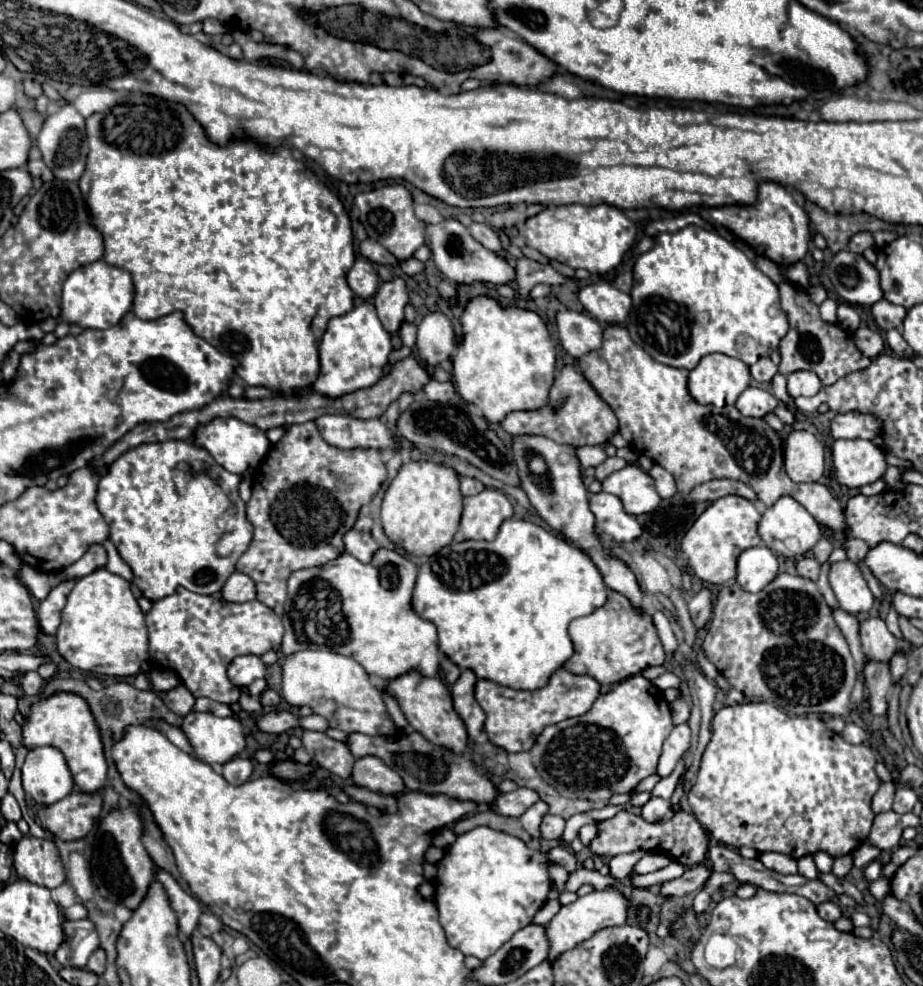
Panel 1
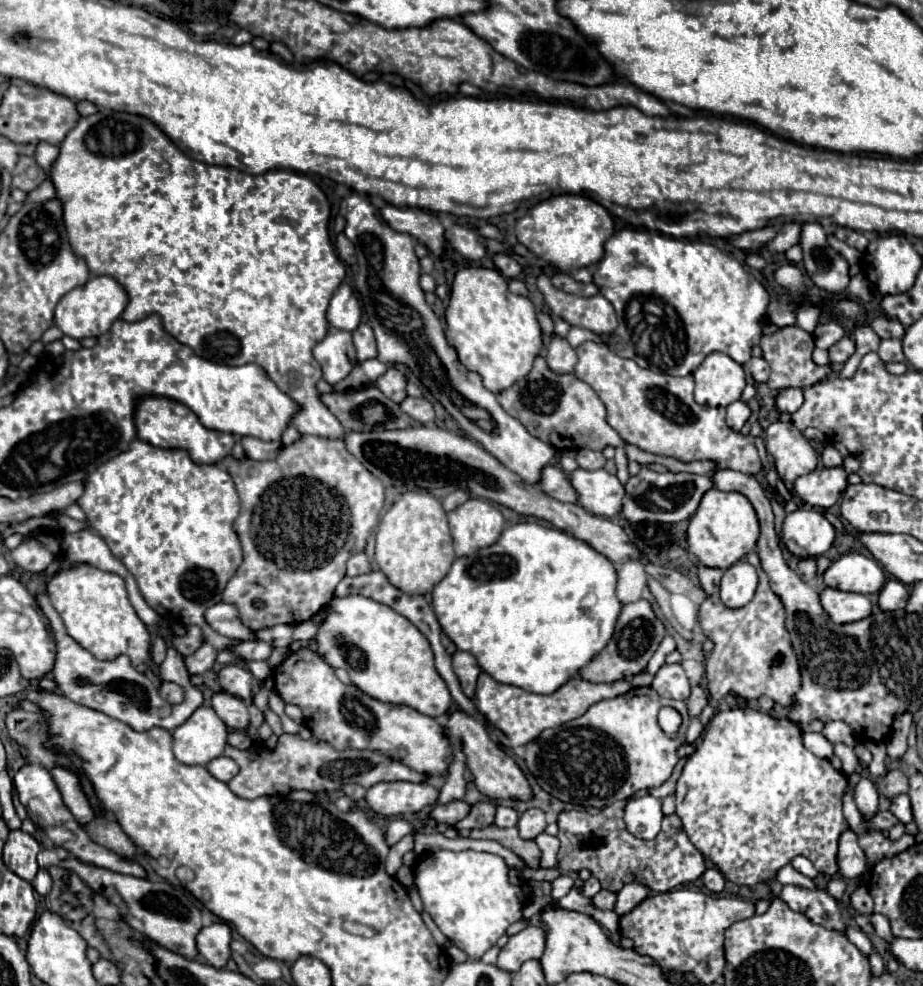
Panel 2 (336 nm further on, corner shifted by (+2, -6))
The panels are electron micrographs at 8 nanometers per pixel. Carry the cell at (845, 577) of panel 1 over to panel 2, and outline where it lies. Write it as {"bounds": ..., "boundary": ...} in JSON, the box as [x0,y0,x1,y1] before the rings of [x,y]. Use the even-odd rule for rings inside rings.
{"bounds":[821,586,871,624],"boundary":[[[829,586],[821,592],[821,604],[831,620],[837,624],[857,622],[871,614],[871,600],[867,596],[843,592]]]}

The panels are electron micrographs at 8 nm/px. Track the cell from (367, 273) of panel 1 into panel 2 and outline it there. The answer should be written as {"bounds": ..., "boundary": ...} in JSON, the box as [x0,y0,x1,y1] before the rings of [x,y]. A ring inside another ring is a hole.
{"bounds":[327,284,361,332],"boundary":[[[341,284],[333,294],[327,310],[327,320],[337,330],[353,332],[361,322],[361,306],[349,284]]]}

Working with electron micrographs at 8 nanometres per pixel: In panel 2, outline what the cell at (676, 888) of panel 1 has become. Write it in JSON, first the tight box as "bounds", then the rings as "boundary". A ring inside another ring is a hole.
{"bounds":[593,890,617,910],"boundary":[[[601,890],[597,896],[593,896],[593,904],[597,908],[607,908],[607,910],[613,910],[615,908],[615,902],[617,902],[617,892],[611,892],[611,890]]]}

